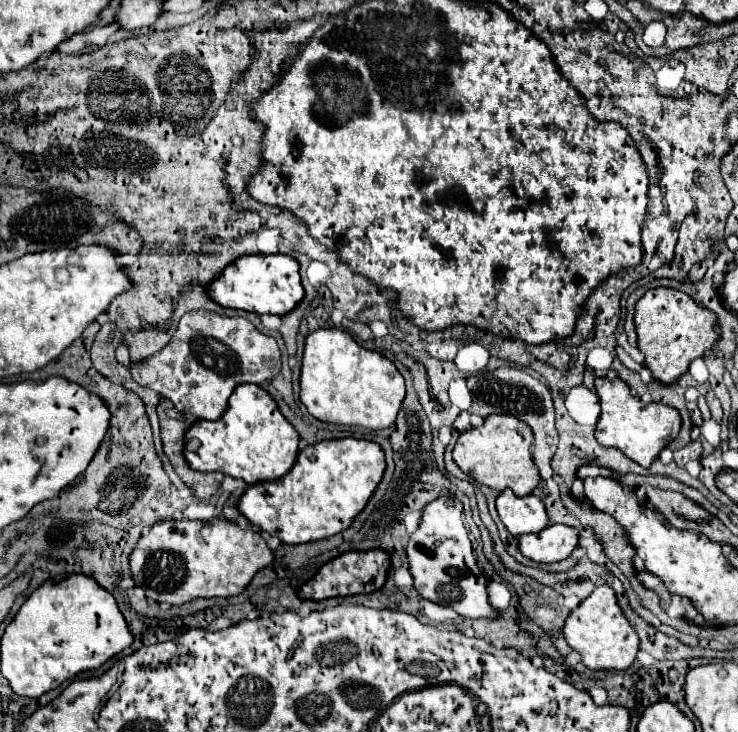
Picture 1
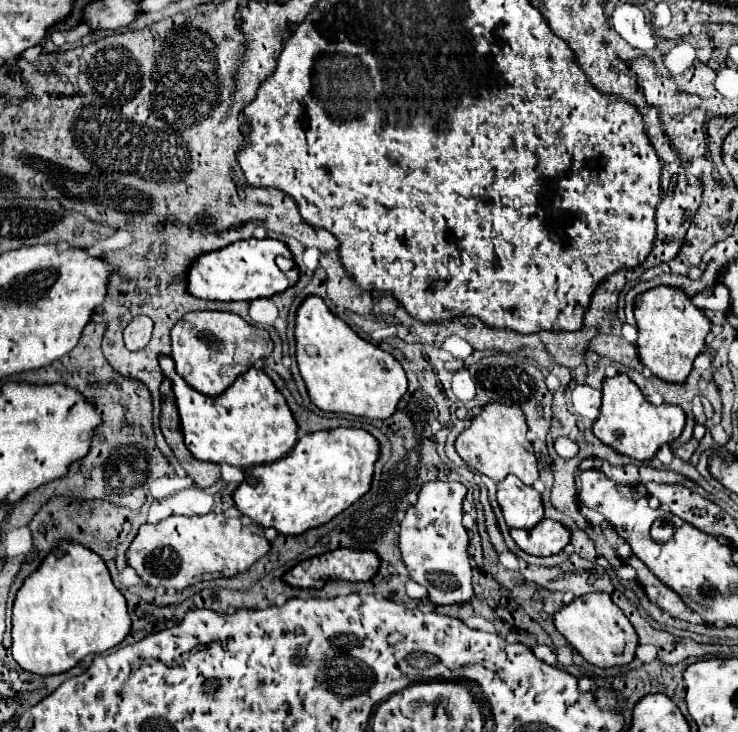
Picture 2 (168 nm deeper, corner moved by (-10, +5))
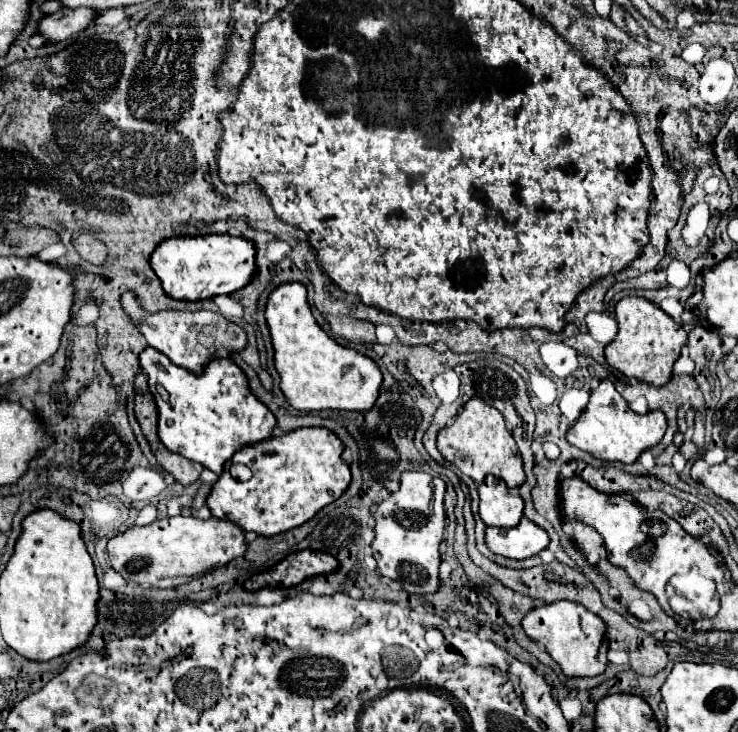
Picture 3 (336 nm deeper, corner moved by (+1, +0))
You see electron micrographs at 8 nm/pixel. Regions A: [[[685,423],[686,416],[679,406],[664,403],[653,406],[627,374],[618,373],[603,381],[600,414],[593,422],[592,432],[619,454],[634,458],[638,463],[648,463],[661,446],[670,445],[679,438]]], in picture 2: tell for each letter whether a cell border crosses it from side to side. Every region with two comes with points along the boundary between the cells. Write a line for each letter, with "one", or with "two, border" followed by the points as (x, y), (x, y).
A: one

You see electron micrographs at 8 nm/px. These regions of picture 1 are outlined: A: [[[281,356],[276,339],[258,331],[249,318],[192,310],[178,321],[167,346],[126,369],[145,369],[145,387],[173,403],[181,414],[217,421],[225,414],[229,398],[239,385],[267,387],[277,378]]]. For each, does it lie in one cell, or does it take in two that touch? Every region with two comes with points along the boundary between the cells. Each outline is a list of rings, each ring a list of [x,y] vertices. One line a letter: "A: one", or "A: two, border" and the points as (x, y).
A: one

